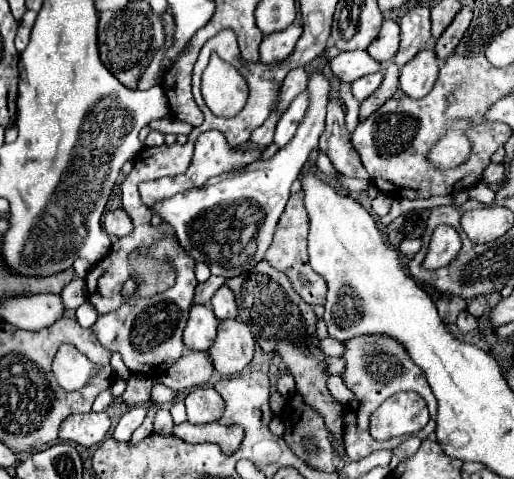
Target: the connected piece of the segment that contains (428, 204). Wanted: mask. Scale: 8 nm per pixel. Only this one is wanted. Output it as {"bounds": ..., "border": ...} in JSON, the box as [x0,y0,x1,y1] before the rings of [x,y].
{"bounds":[381,197,451,225],"border":[[[431,197],[431,199],[395,199],[393,205],[391,205],[391,211],[381,217],[381,223],[383,225],[389,225],[395,217],[407,213],[407,211],[419,211],[419,209],[431,209],[431,207],[437,207],[437,205],[445,205],[445,203],[451,203],[451,197]]]}

